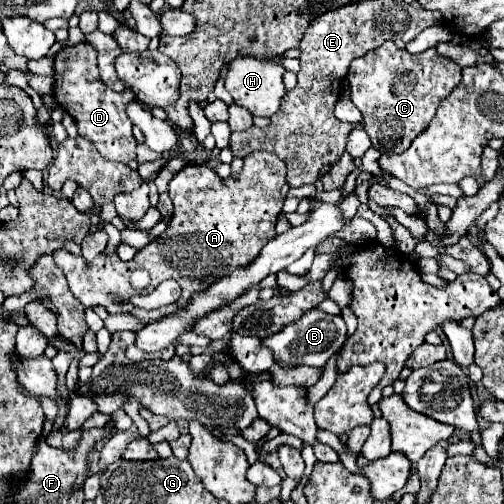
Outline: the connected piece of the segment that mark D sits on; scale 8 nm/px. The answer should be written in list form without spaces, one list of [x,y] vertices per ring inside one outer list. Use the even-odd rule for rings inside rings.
[[[88,43],[64,47],[56,55],[54,63],[56,103],[78,121],[78,135],[92,141],[106,161],[130,163],[132,159],[136,159],[136,139],[132,135],[132,121],[126,115],[126,107],[130,99],[134,99],[134,93],[130,89],[124,89],[124,93],[108,89],[98,75],[98,65],[94,59],[96,49],[90,47]]]

